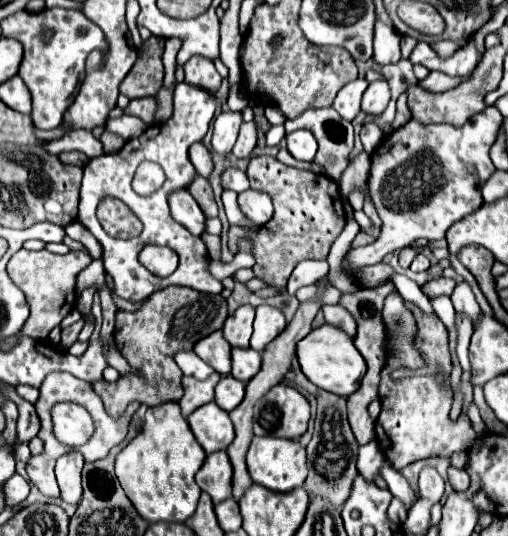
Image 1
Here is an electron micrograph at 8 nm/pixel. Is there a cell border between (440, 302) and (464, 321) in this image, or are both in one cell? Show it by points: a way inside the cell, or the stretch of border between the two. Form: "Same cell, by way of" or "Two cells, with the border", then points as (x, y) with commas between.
Two cells, with the border (455, 311), (455, 325), (457, 330), (455, 353), (459, 358), (459, 363)

